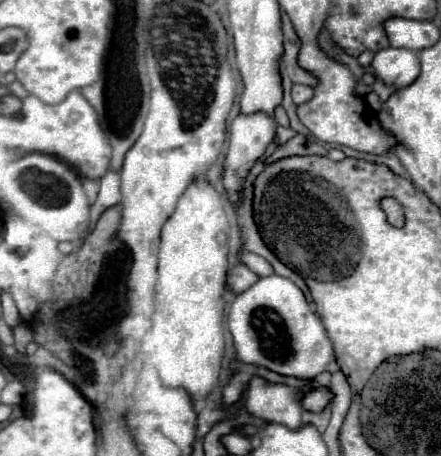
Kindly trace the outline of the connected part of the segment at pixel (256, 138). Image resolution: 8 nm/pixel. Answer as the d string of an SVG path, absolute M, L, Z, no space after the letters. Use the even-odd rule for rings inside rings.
M256 111L250 115L240 113L232 125L230 125L230 147L228 147L228 155L224 161L224 187L228 193L228 199L236 205L240 201L240 191L242 191L242 181L246 177L246 173L250 171L250 167L264 155L266 147L274 141L276 135L276 121L272 115L264 113L264 111Z

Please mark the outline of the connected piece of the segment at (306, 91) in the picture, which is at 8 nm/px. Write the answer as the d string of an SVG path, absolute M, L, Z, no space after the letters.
M294 85L294 87L292 87L292 101L294 101L296 105L306 103L312 95L314 95L312 87L306 87L306 85Z

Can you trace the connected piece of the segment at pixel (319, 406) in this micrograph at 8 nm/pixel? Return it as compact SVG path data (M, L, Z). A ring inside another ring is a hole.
M322 387L322 389L312 389L312 391L308 391L304 397L302 397L302 405L304 405L304 409L308 409L308 411L322 411L324 409L324 405L328 405L328 401L330 401L330 391L326 389L326 387Z

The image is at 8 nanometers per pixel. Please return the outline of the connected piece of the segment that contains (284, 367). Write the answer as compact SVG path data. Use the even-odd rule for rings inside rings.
M280 275L258 279L234 299L228 313L228 329L242 363L266 367L284 377L296 377L300 381L314 379L334 359L334 347L320 317L310 309L304 293Z

